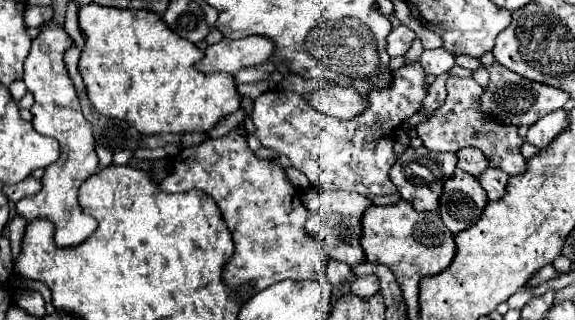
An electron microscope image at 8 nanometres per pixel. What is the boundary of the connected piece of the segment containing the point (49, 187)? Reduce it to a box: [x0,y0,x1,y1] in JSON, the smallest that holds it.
[17,22,99,246]

